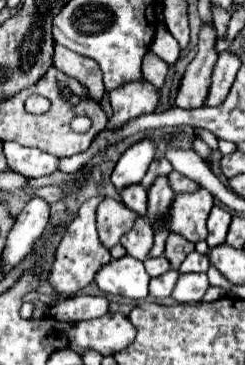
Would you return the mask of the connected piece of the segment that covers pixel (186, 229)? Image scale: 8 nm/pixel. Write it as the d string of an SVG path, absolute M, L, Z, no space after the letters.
M199 189L195 193L181 193L175 195L173 207L171 207L171 221L169 231L175 231L183 235L185 239L197 243L207 237L205 221L213 209L213 197L207 193L207 189Z

